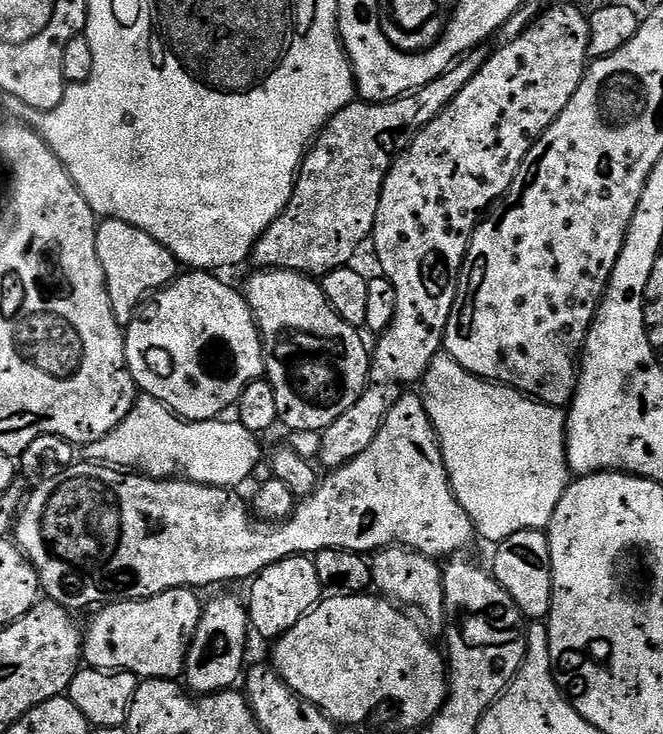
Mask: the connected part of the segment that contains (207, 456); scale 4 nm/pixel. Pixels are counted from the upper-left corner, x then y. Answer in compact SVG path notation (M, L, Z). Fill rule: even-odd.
M141 395L136 401L136 405L130 410L130 414L126 414L126 418L114 430L110 430L110 434L106 438L102 438L98 442L90 445L92 452L91 459L96 462L103 462L107 467L119 468L121 470L139 470L143 475L149 478L183 478L193 484L209 484L211 488L235 489L236 484L240 484L256 467L260 464L260 444L257 433L246 430L246 426L242 426L239 422L228 421L228 418L217 418L215 420L182 420L175 412L164 407L159 400L153 400L152 397Z

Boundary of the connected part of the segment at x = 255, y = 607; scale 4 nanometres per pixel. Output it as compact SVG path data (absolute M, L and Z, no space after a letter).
M311 555L291 556L274 566L266 566L251 581L246 607L248 622L253 633L265 636L269 642L275 641L297 624L308 612L311 612L322 599L322 589L315 559Z

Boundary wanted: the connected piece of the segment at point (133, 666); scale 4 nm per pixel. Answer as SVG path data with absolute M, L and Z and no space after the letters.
M191 588L166 590L146 600L121 599L121 604L104 608L83 633L82 660L89 668L132 672L149 680L176 680L184 671L202 611L202 600Z

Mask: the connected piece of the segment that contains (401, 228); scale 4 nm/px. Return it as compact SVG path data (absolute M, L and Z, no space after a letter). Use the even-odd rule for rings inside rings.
M568 4L550 9L520 36L509 39L505 48L496 53L493 51L478 74L466 82L466 90L447 104L438 118L421 128L412 145L392 161L392 169L382 186L370 242L376 248L378 262L382 262L384 277L396 291L396 309L391 326L377 339L380 341L376 348L374 344L370 356L372 385L364 389L358 402L350 406L342 418L319 433L319 463L324 463L325 469L343 468L348 461L366 451L370 442L374 442L388 409L395 404L402 390L407 389L404 387L407 384L419 385L428 373L430 362L441 355L444 332L458 304L458 285L476 225L487 213L484 211L488 207L491 209L508 191L533 144L560 117L562 110L566 110L570 98L574 98L590 63L589 38L590 26L585 13Z

